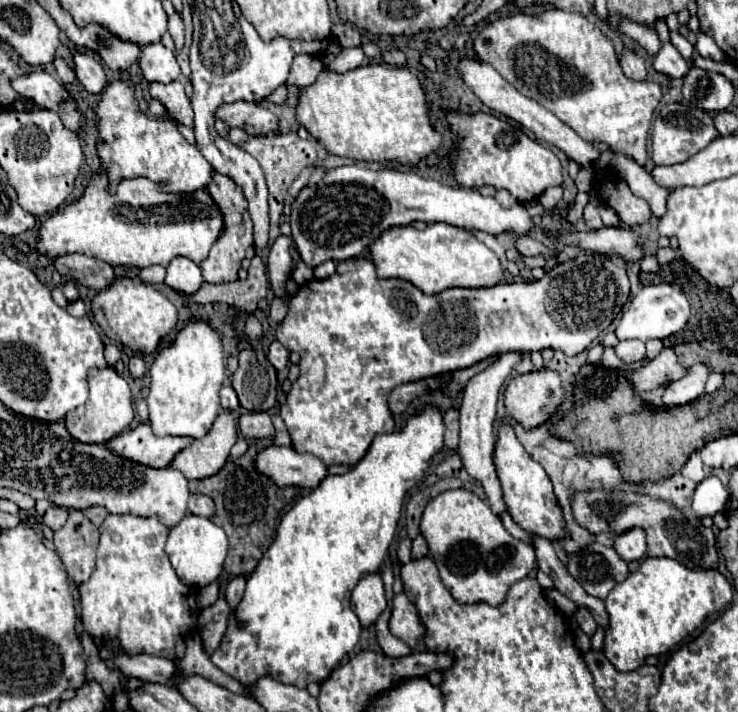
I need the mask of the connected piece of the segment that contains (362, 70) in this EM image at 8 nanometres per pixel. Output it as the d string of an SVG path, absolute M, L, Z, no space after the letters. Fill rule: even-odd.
M366 64L344 74L324 68L314 84L300 90L296 104L296 120L308 130L312 138L324 144L330 154L354 158L360 162L396 160L402 164L416 164L440 146L440 134L430 126L422 84L408 68L388 64Z

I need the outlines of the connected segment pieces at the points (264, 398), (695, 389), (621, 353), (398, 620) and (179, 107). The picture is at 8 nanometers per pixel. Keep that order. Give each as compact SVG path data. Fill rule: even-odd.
M246 348L238 354L238 370L232 376L232 386L238 394L240 406L244 410L250 410L250 412L262 410L264 412L264 410L270 410L276 404L276 386L278 386L276 368L268 362L262 348Z
M696 364L690 368L690 372L678 380L678 382L672 382L666 386L664 390L664 396L662 396L662 402L666 408L674 408L674 406L684 406L692 400L696 400L698 396L704 394L704 386L706 386L706 380L708 380L708 374L710 374L710 368L704 366L704 364Z
M624 340L624 342L618 342L618 346L614 350L622 362L630 364L630 362L638 362L644 358L646 344L640 340Z
M404 594L394 596L394 608L392 608L392 616L390 616L390 632L398 640L408 644L412 650L418 648L418 642L426 634L420 618L418 618L416 606Z
M174 80L170 84L160 84L160 82L150 82L148 84L150 96L160 100L166 110L176 118L176 122L184 124L184 126L192 126L194 122L194 112L190 106L190 100L184 94L184 86L182 82Z

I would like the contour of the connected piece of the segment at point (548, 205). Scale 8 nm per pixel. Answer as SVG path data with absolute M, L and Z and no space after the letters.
M561 186L550 187L545 190L538 198L538 202L542 204L546 210L553 209L562 202L563 188Z

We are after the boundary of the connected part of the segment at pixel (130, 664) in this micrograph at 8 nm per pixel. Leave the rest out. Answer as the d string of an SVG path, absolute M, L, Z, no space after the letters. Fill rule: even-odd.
M120 652L116 656L116 666L124 676L136 676L144 682L170 684L176 670L176 660L150 656L150 654L138 654L130 658L124 652Z

